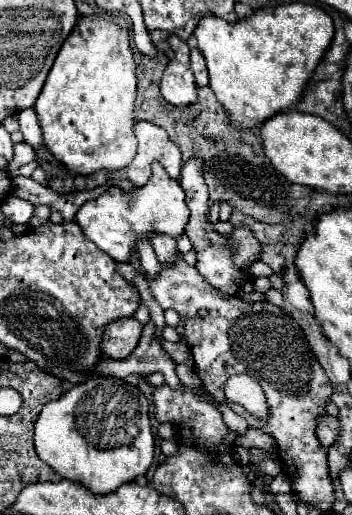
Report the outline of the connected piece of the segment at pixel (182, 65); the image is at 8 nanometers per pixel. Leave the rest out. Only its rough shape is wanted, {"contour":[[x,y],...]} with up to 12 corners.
{"contour":[[176,35],[164,69],[162,97],[176,107],[198,99],[190,47]]}

